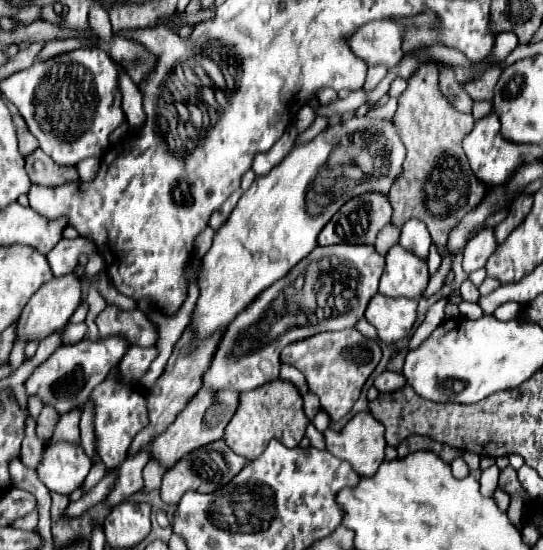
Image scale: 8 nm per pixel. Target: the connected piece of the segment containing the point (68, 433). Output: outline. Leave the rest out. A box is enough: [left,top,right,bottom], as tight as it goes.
[53,409,79,443]

